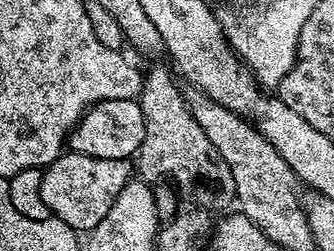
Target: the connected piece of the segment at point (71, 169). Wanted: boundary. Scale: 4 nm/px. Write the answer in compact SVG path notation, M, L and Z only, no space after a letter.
M64 152L40 176L40 198L48 205L47 213L62 220L71 230L90 232L106 216L106 212L110 212L114 200L118 200L118 192L133 181L134 166L127 158L106 160Z

